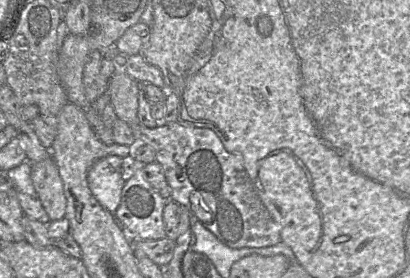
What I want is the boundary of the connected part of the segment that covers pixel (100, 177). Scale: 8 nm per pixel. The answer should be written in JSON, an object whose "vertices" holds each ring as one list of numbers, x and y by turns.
{"vertices":[[110,155,97,160,88,170,87,182,91,193,102,207,115,216,120,205,122,189,121,166,123,158]]}

